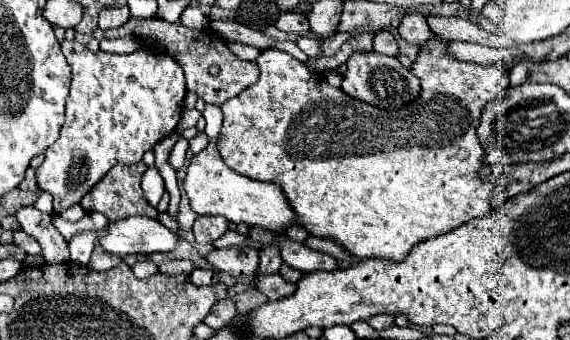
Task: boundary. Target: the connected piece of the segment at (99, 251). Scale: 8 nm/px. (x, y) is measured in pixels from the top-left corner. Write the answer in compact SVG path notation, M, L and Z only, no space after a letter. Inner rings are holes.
M96 246L94 248L94 254L92 254L92 262L88 266L92 266L92 270L110 270L114 266L118 266L122 262L120 256L116 254L110 254L108 250L104 250L102 246Z

